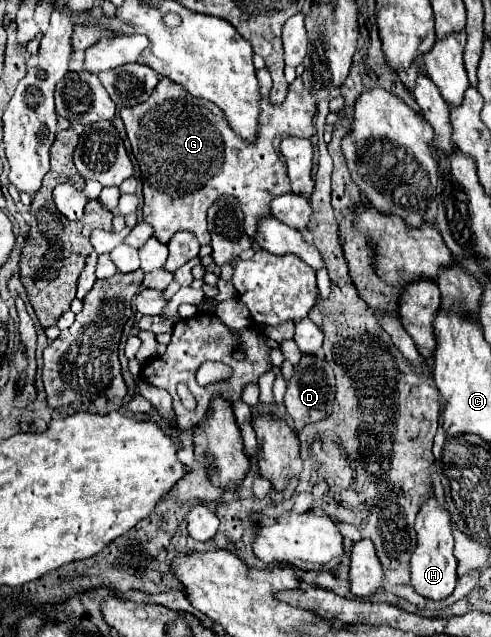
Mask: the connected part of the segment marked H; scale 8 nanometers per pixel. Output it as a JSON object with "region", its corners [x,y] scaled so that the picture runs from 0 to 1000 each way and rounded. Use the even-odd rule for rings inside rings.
{"region":[[[876,777],[868,790],[859,793],[851,812],[847,812],[847,862],[835,874],[835,903],[839,903],[839,922],[868,940],[900,943],[908,940],[925,922],[929,922],[929,878],[925,878],[925,843],[916,834],[912,808],[892,793],[888,780]]]}

